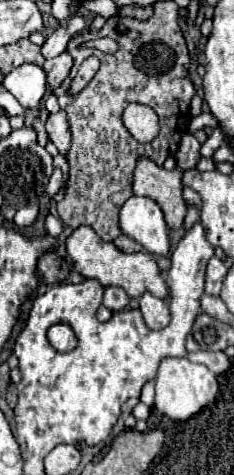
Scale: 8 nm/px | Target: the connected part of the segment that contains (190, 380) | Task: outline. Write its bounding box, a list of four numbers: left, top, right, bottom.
[154,357,218,421]

